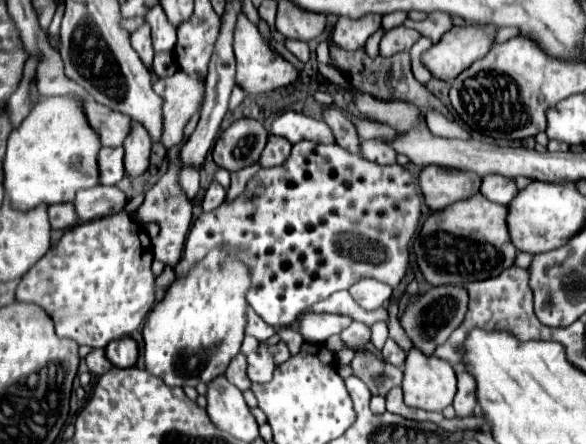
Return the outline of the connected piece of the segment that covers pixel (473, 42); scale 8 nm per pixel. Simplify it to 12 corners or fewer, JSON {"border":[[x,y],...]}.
{"border":[[496,25],[452,27],[422,55],[452,81],[496,41]]}

